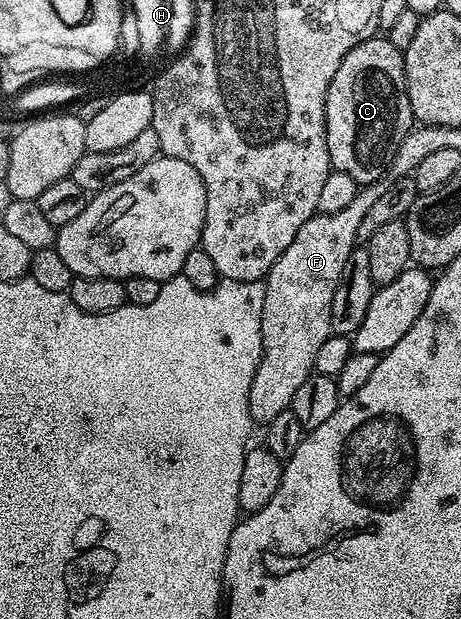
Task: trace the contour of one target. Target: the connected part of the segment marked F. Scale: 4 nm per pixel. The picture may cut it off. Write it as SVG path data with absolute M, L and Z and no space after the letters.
M381 182L362 187L355 194L351 206L346 209L335 214L322 212L303 222L299 234L291 238L291 246L287 246L287 250L279 254L275 266L271 266L263 281L263 354L249 391L249 413L254 425L268 426L278 414L290 411L299 386L303 386L303 382L307 382L307 378L314 375L315 353L323 346L323 342L327 342L327 338L333 335L331 302L335 302L335 290L339 286L339 278L343 278L343 266L347 266L347 258L351 258L358 243L359 224L363 222L363 218L367 218L367 212L371 210L371 206L375 206L375 202L379 202L385 190L386 185Z

